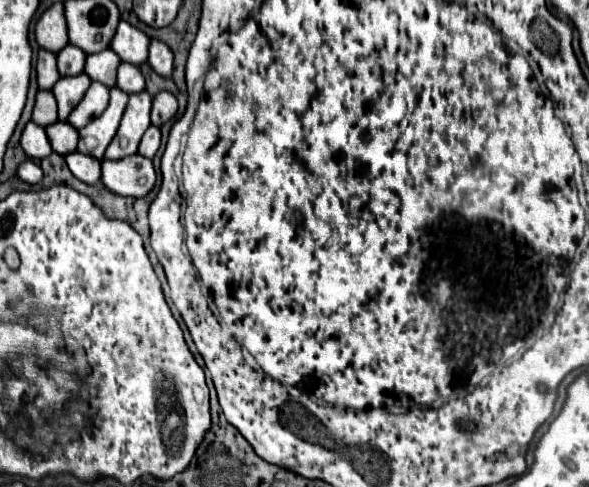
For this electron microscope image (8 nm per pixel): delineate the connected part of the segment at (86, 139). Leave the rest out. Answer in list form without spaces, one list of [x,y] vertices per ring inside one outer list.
[[[117,87],[111,89],[109,95],[111,95],[109,105],[103,111],[103,115],[93,119],[83,129],[79,129],[77,151],[91,155],[95,159],[103,159],[103,153],[111,143],[111,139],[115,137],[115,131],[119,127],[119,121],[123,117],[123,111],[129,99],[129,95],[125,95],[125,91],[117,91]]]

